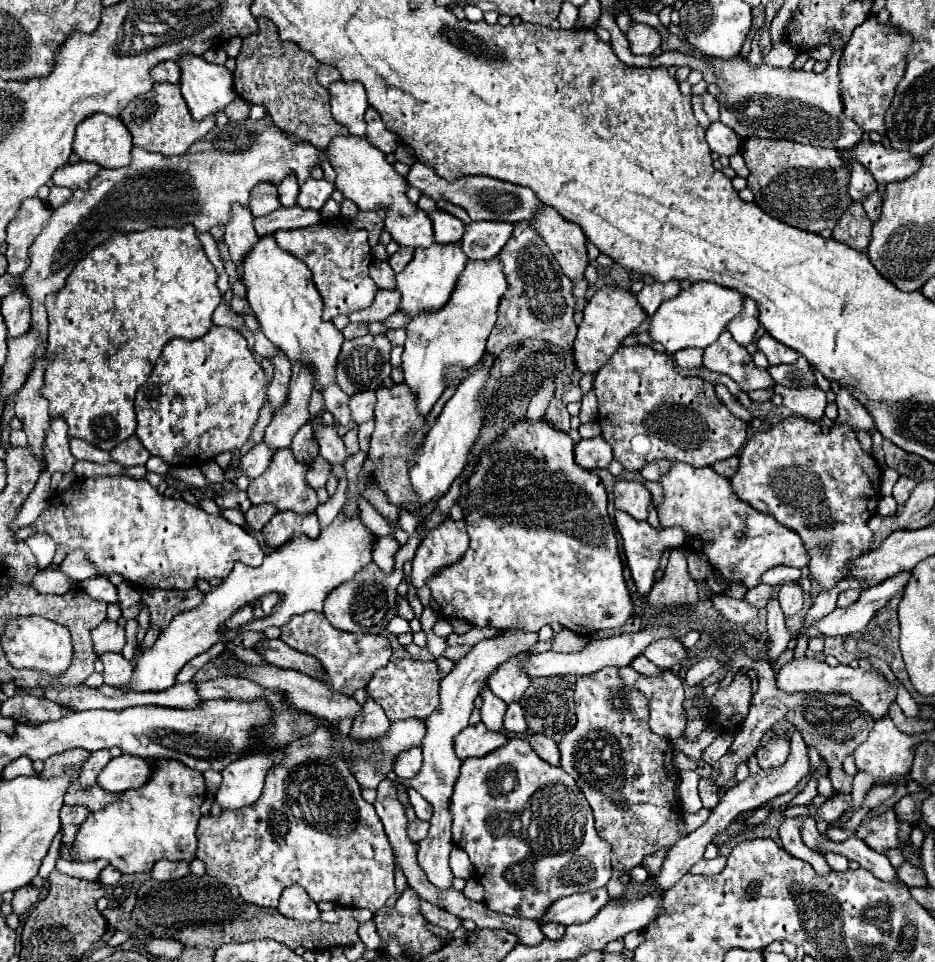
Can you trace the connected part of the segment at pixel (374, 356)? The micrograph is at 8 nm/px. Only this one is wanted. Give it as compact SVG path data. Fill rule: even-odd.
M364 335L364 337L356 337L350 341L344 341L342 351L338 355L338 363L336 363L336 383L340 385L340 389L346 395L354 395L358 391L374 391L382 385L382 381L386 377L390 377L390 341L386 339L386 335Z

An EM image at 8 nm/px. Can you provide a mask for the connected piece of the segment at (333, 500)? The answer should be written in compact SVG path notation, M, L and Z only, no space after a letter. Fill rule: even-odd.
M340 477L340 481L338 481L338 491L330 497L328 503L318 505L316 515L318 515L318 519L320 519L322 529L324 529L324 525L330 525L330 523L336 519L336 515L342 511L344 503L346 503L346 487L348 487L348 479L346 479L346 477Z

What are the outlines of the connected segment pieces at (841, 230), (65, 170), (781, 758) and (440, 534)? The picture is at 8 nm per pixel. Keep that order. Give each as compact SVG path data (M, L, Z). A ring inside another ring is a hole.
M852 203L848 213L844 213L844 217L840 217L840 223L834 227L832 239L864 251L870 241L870 229L872 229L872 223L866 217L862 205Z
M84 161L74 163L74 165L68 163L52 175L52 181L54 181L54 185L62 185L72 191L88 189L90 179L94 179L98 171L100 171L100 165L96 165L96 163L84 163Z
M774 737L766 745L762 745L758 749L760 767L764 767L764 769L780 767L788 759L788 745L790 745L790 741L782 739L782 737Z
M444 519L436 529L426 531L412 561L412 585L422 587L436 571L456 563L468 549L468 533L462 521Z

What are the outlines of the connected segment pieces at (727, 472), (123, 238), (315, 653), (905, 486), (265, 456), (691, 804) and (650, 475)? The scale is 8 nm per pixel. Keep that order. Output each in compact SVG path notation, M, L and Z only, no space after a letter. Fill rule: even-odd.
M730 457L730 459L724 459L724 461L716 461L716 465L712 465L716 472L724 477L732 477L736 471L738 471L738 457Z
M184 225L182 229L172 229L172 227L152 227L146 231L134 231L134 233L122 233L116 231L112 233L104 243L100 243L98 247L94 247L70 273L66 285L62 291L58 291L56 295L48 295L46 297L46 311L48 311L48 353L52 355L52 361L44 373L44 387L42 387L42 395L50 401L50 415L62 415L68 423L68 437L80 437L92 445L96 445L98 449L110 451L114 449L118 443L126 441L130 435L134 435L136 429L136 413L134 413L134 393L136 389L146 381L146 377L150 375L154 361L158 359L158 355L162 353L162 347L174 339L174 337L182 337L182 339L200 339L204 337L210 327L212 327L212 313L220 303L220 291L216 287L218 281L218 273L214 269L214 265L208 261L196 231L192 229L192 225Z
M308 611L308 613L292 617L282 627L282 639L286 639L288 647L300 653L312 655L324 671L322 683L326 683L332 691L338 691L348 697L352 697L356 689L366 687L372 675L384 665L388 665L390 655L392 655L392 649L386 637L366 635L366 633L348 633L348 631L334 629L328 623L328 619L316 611Z
M902 475L902 477L896 481L894 489L892 489L892 497L896 499L898 505L904 505L904 503L908 501L908 497L910 497L910 493L912 493L914 487L916 487L916 481L912 481L912 479L908 479L908 477Z
M264 441L258 443L258 445L254 445L254 447L240 459L240 471L242 471L246 477L250 477L250 479L262 475L262 473L270 467L270 461L272 461L274 453L276 453L276 451L270 449Z
M684 771L680 773L680 785L678 785L678 797L684 811L696 813L702 809L702 801L698 795L698 773L696 771Z
M652 461L652 463L646 463L642 469L640 469L640 475L646 479L646 481L658 481L668 469L670 469L672 461Z

